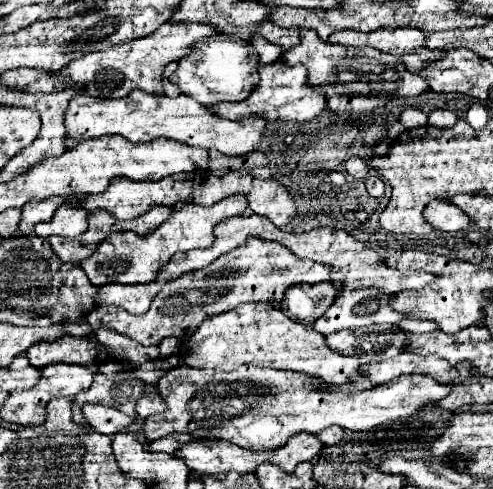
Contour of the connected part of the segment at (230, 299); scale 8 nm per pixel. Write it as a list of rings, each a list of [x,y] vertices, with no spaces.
[[[248,237],[244,245],[220,255],[212,265],[184,273],[178,279],[164,283],[162,291],[154,297],[152,307],[146,313],[132,315],[116,307],[96,307],[86,321],[92,329],[110,327],[122,335],[128,335],[130,339],[136,339],[140,345],[158,345],[164,337],[188,339],[196,331],[196,325],[200,325],[204,319],[210,319],[222,311],[230,311],[240,303],[262,301],[276,305],[276,301],[282,299],[284,289],[290,285],[322,281],[330,281],[328,265],[310,259],[298,259],[292,255],[292,251],[284,249],[284,245],[276,241]]]

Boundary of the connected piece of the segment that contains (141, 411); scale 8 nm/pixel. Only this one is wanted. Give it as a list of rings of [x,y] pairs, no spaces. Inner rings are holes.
[[[156,389],[152,395],[148,393],[148,397],[140,399],[138,405],[136,405],[136,411],[138,411],[138,415],[140,415],[142,419],[146,419],[146,417],[150,417],[150,415],[154,415],[154,413],[162,413],[162,411],[164,411],[164,401],[160,401],[158,389]]]

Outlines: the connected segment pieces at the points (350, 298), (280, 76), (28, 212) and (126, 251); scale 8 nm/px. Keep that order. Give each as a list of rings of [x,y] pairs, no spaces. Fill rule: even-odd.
[[[374,287],[342,291],[334,299],[332,307],[312,325],[320,333],[336,333],[340,329],[356,329],[370,323],[398,325],[406,315],[392,307],[396,295],[382,293]]]
[[[280,57],[274,63],[260,65],[258,71],[262,71],[262,77],[248,99],[244,99],[240,103],[220,103],[220,105],[210,107],[210,111],[214,111],[216,115],[222,115],[226,119],[240,119],[240,117],[256,113],[256,115],[266,117],[268,121],[276,121],[276,119],[310,121],[310,119],[318,117],[328,107],[326,95],[322,93],[322,89],[308,83],[308,73],[306,73],[304,65],[290,67],[290,65],[284,65],[284,61]]]
[[[50,197],[48,201],[28,201],[28,205],[22,207],[22,221],[18,225],[18,233],[30,235],[34,231],[36,223],[50,221],[54,211],[66,201],[68,199],[64,199],[64,197]]]
[[[232,195],[222,201],[218,201],[212,207],[200,207],[194,203],[186,203],[180,209],[172,211],[172,217],[168,217],[162,225],[158,225],[152,233],[138,237],[132,231],[116,231],[110,233],[98,249],[80,263],[92,285],[104,285],[108,281],[116,283],[144,283],[152,281],[160,267],[170,261],[170,257],[178,251],[190,251],[190,249],[208,249],[214,243],[214,227],[230,219],[234,215],[244,215],[248,209],[248,199],[244,195]]]

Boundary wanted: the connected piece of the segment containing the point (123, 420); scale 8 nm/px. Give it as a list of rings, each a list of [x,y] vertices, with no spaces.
[[[84,403],[80,407],[86,423],[96,431],[96,433],[104,433],[104,435],[112,435],[112,433],[120,433],[124,427],[128,427],[134,417],[124,415],[112,407],[104,407],[104,405],[94,405],[94,403]]]

